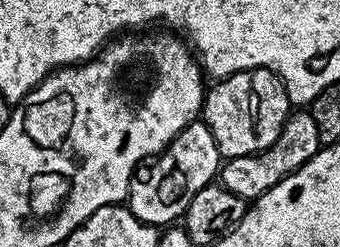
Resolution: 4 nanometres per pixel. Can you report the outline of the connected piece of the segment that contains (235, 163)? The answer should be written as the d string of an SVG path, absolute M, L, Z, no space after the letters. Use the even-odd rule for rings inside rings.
M289 113L278 140L274 140L274 144L270 144L270 148L266 148L260 154L229 158L221 165L218 171L219 185L225 186L230 192L234 192L234 196L245 200L261 198L266 191L274 188L274 184L278 184L298 168L302 168L302 164L306 164L306 160L310 160L320 151L321 145L318 124L314 124L312 113Z

